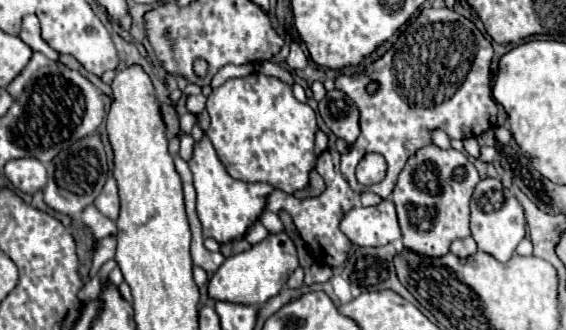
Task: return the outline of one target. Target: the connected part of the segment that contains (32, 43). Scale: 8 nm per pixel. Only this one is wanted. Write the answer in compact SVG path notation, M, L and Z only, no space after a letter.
M26 16L26 32L20 32L20 38L22 38L34 52L42 52L42 54L48 56L50 60L58 60L58 54L42 40L42 36L40 36L40 26L38 26L38 18L36 18L36 16Z

